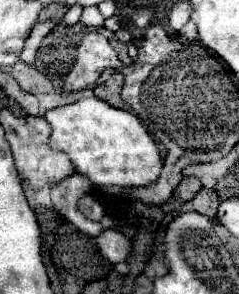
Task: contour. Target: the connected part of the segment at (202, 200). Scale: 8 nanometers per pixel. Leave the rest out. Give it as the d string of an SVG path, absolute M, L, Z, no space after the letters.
M202 189L192 201L184 203L184 207L180 209L182 213L186 211L196 211L196 213L202 213L206 215L210 221L216 221L216 211L218 211L218 195L216 191L212 189Z

